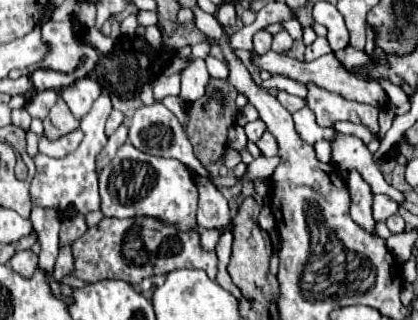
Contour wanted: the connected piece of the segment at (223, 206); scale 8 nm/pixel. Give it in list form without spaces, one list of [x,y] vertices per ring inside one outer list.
[[[196,177],[200,203],[198,203],[198,225],[202,229],[218,229],[222,235],[230,225],[228,201],[206,177]]]

